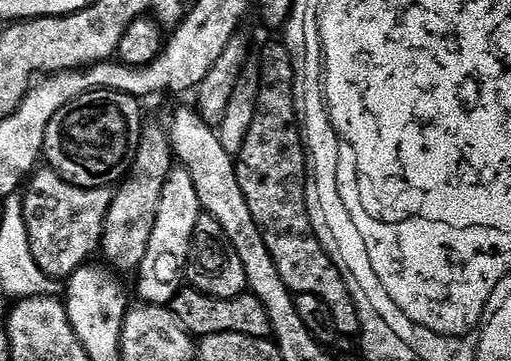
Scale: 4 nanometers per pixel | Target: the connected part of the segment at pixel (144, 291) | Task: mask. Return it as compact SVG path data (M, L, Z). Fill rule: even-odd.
M175 165L164 181L161 199L157 204L153 233L150 234L145 249L145 261L141 261L137 272L139 295L143 298L140 300L144 304L166 307L183 290L191 238L197 229L197 221L203 214L205 212L201 205L201 197L197 197L193 177L189 177L186 167Z

